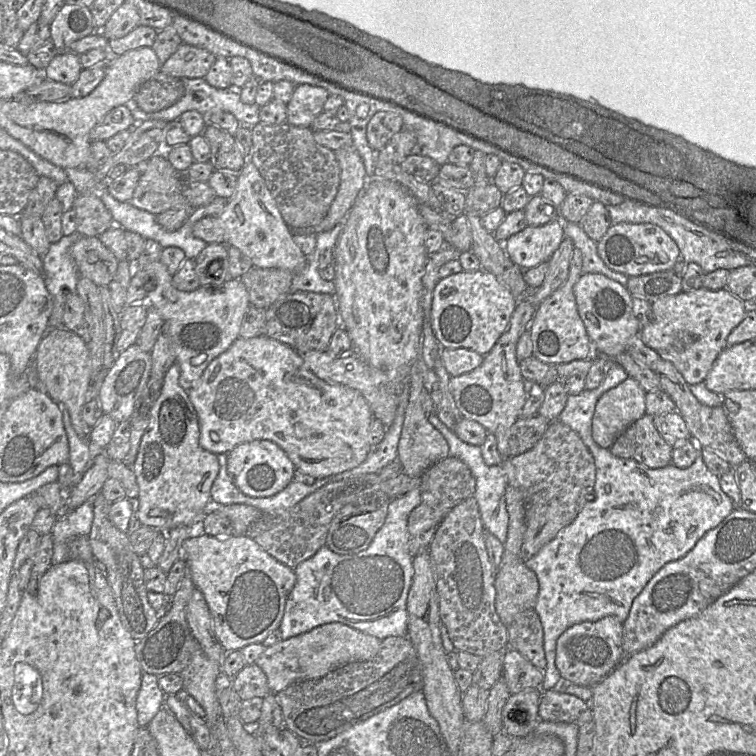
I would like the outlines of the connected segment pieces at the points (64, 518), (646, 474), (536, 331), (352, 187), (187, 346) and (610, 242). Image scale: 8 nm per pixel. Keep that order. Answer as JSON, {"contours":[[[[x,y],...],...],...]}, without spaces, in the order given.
{"contours":[[[[86,501],[71,511],[62,511],[51,530],[53,553],[51,564],[56,565],[69,559],[67,542],[75,535],[88,536],[94,518],[92,501]]],[[[612,363],[605,378],[595,389],[583,390],[578,395],[569,395],[566,406],[558,420],[568,425],[582,439],[593,455],[596,478],[593,493],[578,513],[575,520],[558,532],[554,539],[545,544],[525,565],[537,576],[538,598],[534,610],[539,615],[544,633],[546,668],[541,690],[561,690],[562,677],[555,665],[556,643],[559,636],[574,624],[595,622],[606,616],[614,616],[624,623],[634,599],[648,581],[668,562],[678,560],[691,551],[706,532],[718,526],[735,506],[720,486],[719,477],[706,466],[702,447],[698,439],[690,441],[697,450],[697,458],[688,468],[678,468],[673,463],[662,468],[648,468],[635,460],[614,456],[609,449],[597,445],[592,437],[592,418],[599,398],[616,387],[629,376],[624,368]]],[[[574,247],[570,259],[569,274],[566,281],[538,307],[529,331],[533,343],[533,355],[547,364],[564,364],[573,360],[598,358],[597,350],[592,346],[585,325],[578,313],[574,285],[582,276],[583,257],[581,251]]],[[[353,145],[339,148],[334,153],[340,166],[340,184],[327,215],[315,226],[291,229],[293,234],[319,234],[334,228],[339,222],[344,221],[359,193],[367,184],[364,163]]],[[[160,260],[136,270],[142,270],[148,279],[155,280],[155,288],[147,294],[146,302],[159,312],[164,321],[162,333],[168,336],[176,363],[180,366],[179,383],[188,391],[210,362],[240,337],[241,323],[250,306],[248,291],[240,278],[227,280],[218,287],[180,291],[174,287],[173,275]]],[[[651,223],[612,224],[597,242],[597,252],[608,268],[628,277],[668,270],[680,259],[680,251],[674,240]]]]}

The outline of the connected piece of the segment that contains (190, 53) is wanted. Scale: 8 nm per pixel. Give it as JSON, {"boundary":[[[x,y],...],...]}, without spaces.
{"boundary":[[[180,43],[159,70],[177,78],[203,78],[215,59],[216,56],[205,49]]]}

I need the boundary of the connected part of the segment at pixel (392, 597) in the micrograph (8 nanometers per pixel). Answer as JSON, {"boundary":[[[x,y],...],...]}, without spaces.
{"boundary":[[[417,487],[391,500],[384,524],[368,548],[360,553],[340,555],[324,545],[312,557],[298,564],[293,569],[296,583],[287,597],[284,616],[279,627],[282,640],[334,622],[343,623],[380,640],[389,636],[407,636],[407,598],[414,575],[413,557],[408,548],[408,517],[421,503],[421,491]]]}

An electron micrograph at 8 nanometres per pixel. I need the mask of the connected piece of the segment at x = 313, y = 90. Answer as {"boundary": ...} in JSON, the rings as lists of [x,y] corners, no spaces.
{"boundary":[[[309,84],[297,85],[292,99],[286,105],[286,122],[297,127],[310,127],[323,112],[329,93],[321,87]]]}

